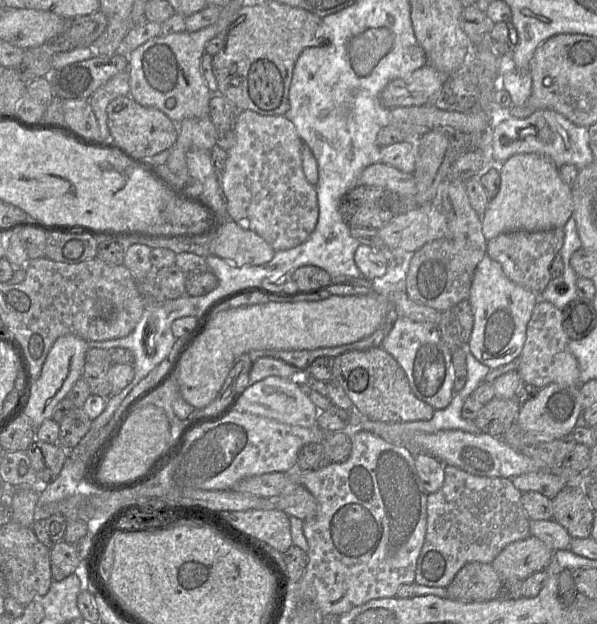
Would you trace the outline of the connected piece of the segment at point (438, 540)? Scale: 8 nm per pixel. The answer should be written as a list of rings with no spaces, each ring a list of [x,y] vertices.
[[[445,465],[441,489],[427,497],[426,536],[417,560],[414,582],[429,587],[447,588],[464,565],[471,562],[492,564],[505,547],[529,537],[530,519],[521,502],[522,494],[511,479],[479,477]]]

